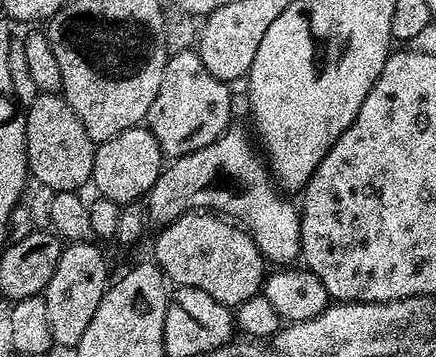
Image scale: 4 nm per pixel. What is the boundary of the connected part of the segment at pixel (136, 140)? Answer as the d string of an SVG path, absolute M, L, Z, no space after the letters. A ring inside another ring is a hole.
M137 125L128 131L120 131L120 135L112 135L112 139L95 148L92 180L101 196L124 206L145 198L163 168L164 154L160 151L160 143L156 143L156 135L152 135L150 129Z

